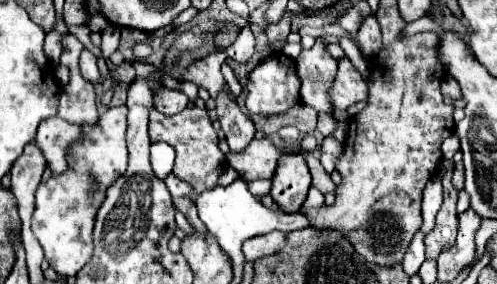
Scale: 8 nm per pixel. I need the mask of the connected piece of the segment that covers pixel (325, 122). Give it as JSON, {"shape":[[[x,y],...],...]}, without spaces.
{"shape":[[[318,113],[317,129],[324,137],[330,136],[336,128],[336,121],[333,113]]]}

